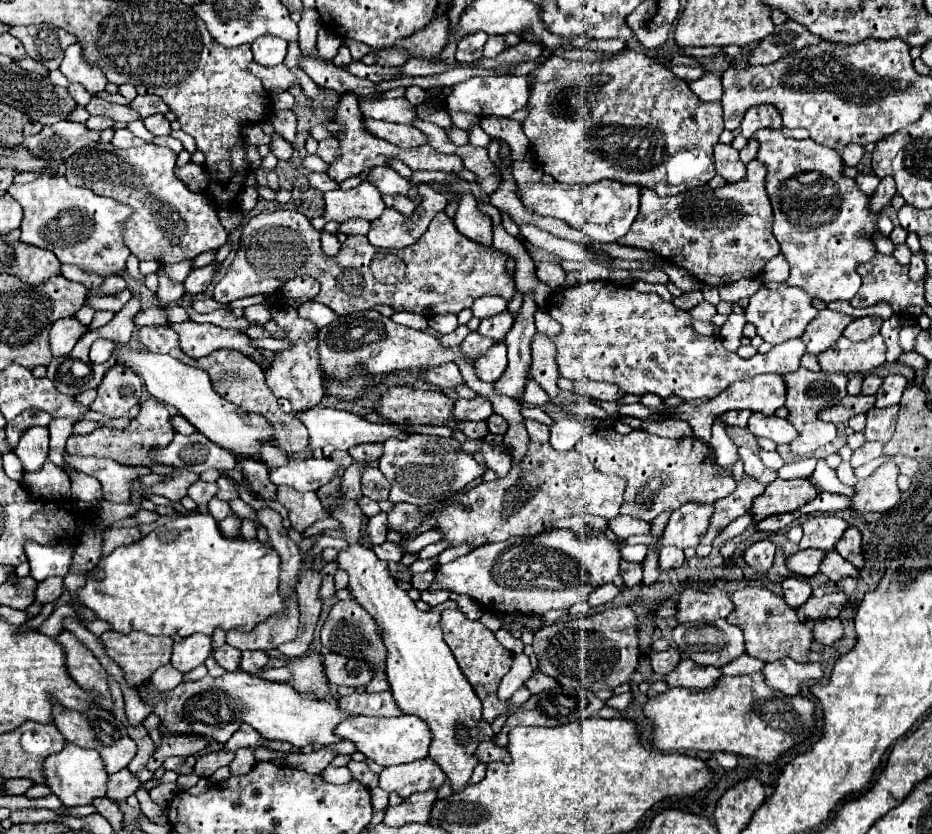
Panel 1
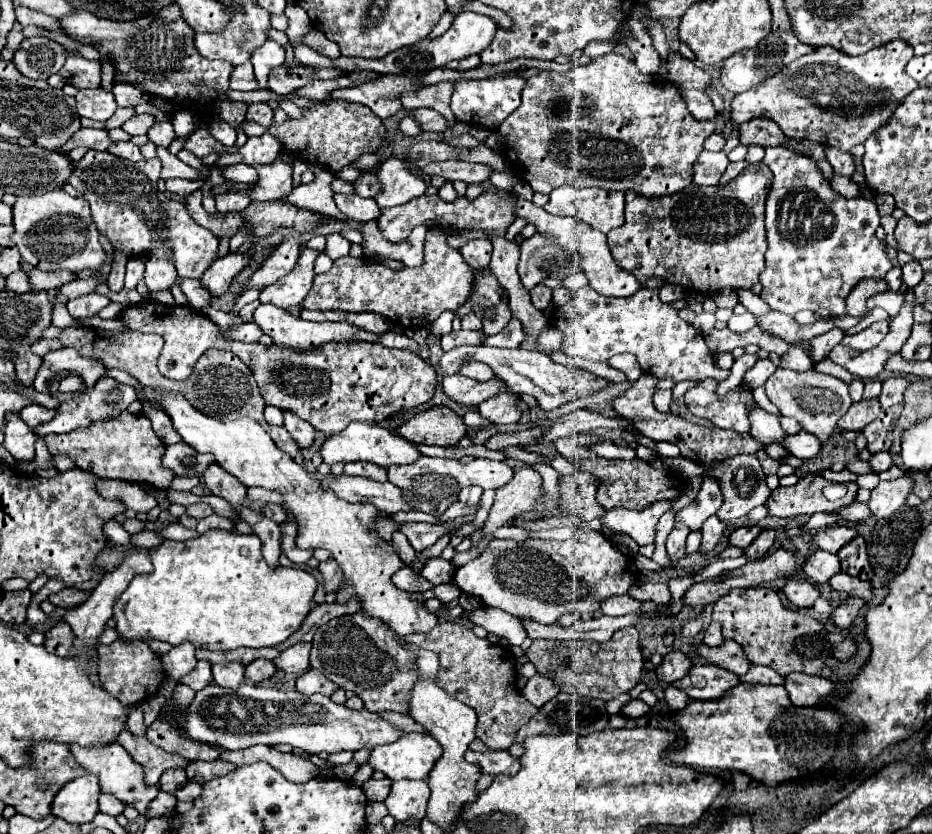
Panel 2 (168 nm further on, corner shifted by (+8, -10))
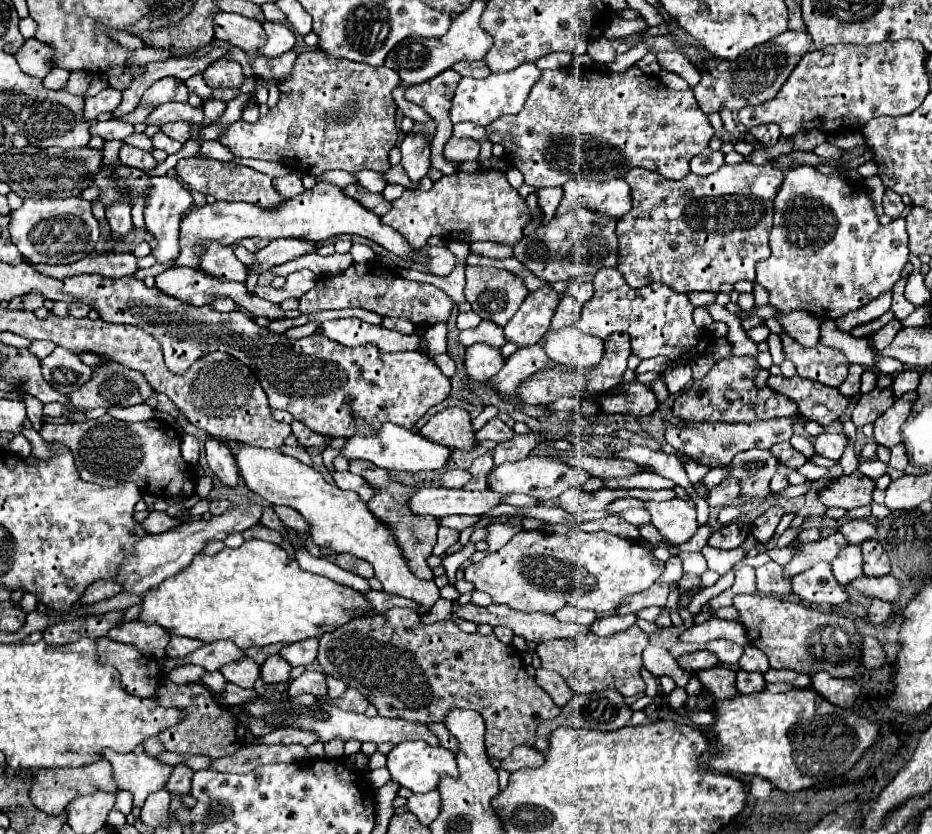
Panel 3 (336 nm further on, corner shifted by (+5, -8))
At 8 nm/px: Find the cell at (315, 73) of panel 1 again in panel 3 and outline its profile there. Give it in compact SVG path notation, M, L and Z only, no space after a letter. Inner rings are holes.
M449 68L423 84L409 86L405 92L407 100L421 106L437 122L437 132L431 142L431 164L437 170L441 170L443 174L457 172L457 164L443 156L443 146L447 144L447 140L451 138L451 132L453 132L453 126L449 120L449 110L451 110L451 98L455 94L459 80L461 80L461 76Z

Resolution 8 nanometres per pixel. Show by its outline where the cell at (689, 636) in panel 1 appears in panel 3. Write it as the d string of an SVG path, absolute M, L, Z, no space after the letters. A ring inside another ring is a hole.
M747 644L743 660L739 660L739 668L747 670L747 672L763 672L765 674L765 672L769 672L771 666L769 666L767 656L759 648Z

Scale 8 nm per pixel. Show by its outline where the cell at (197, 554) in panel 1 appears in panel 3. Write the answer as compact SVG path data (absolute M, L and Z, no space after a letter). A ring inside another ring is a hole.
M247 540L241 548L225 548L217 556L195 556L185 570L167 578L157 588L147 590L143 594L141 608L143 610L139 620L147 624L155 622L167 628L169 634L197 638L207 644L215 640L231 640L239 648L267 646L275 642L293 644L307 638L321 638L325 632L333 632L353 618L371 614L371 604L361 592L337 584L325 576L301 570L297 560L289 556L279 544L263 540Z

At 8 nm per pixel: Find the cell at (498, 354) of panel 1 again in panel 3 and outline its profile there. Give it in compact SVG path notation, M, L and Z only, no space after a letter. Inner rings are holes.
M473 344L465 352L465 368L471 380L487 382L491 376L495 376L505 364L505 358L501 356L499 348L491 344Z

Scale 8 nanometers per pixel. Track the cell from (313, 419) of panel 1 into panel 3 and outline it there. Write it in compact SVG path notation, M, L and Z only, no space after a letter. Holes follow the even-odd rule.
M355 416L355 422L357 422L357 436L349 438L347 446L341 448L341 454L349 460L363 458L363 460L373 462L379 468L385 468L385 470L421 472L421 470L443 470L447 460L451 458L451 452L453 452L451 448L447 448L443 444L437 444L433 440L427 440L419 432L411 432L411 430L395 426L391 422L383 424L379 432L373 432L369 428L369 424L363 422L363 418Z

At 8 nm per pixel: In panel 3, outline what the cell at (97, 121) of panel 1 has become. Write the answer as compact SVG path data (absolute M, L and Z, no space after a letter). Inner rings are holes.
M161 78L151 88L145 90L143 104L165 104L165 102L187 102L187 86L177 78Z

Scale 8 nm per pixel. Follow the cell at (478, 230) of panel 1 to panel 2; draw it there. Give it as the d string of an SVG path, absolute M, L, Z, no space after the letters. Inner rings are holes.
M470 240L460 248L464 260L474 268L484 268L492 256L492 242L490 240Z

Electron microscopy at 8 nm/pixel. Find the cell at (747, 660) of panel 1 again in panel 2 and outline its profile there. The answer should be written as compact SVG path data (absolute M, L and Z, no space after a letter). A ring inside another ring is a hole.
M750 666L750 670L740 678L740 682L758 682L758 684L782 684L784 678L778 676L772 668L766 666Z

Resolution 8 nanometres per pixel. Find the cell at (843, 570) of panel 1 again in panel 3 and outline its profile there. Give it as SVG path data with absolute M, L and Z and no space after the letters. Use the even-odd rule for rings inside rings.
M861 576L859 580L853 580L851 586L861 594L867 594L871 598L881 598L887 602L897 600L901 594L901 582L895 576L881 576L881 578Z

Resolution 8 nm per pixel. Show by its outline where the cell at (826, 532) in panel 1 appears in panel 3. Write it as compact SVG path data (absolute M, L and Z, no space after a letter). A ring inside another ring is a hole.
M849 520L839 528L839 532L843 532L843 536L847 536L851 544L861 544L869 538L875 538L877 534L875 524L871 520Z

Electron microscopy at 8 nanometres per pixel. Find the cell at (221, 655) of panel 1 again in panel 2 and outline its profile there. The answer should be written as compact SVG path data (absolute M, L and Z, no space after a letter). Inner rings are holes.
M240 662L212 664L212 678L218 686L224 686L224 688L240 686L240 682L244 682L244 664Z

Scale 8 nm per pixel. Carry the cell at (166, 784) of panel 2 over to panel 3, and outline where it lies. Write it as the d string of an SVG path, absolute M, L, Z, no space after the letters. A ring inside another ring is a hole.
M177 764L169 782L167 782L167 790L171 794L189 794L191 778L193 778L193 770L183 766L183 764Z

